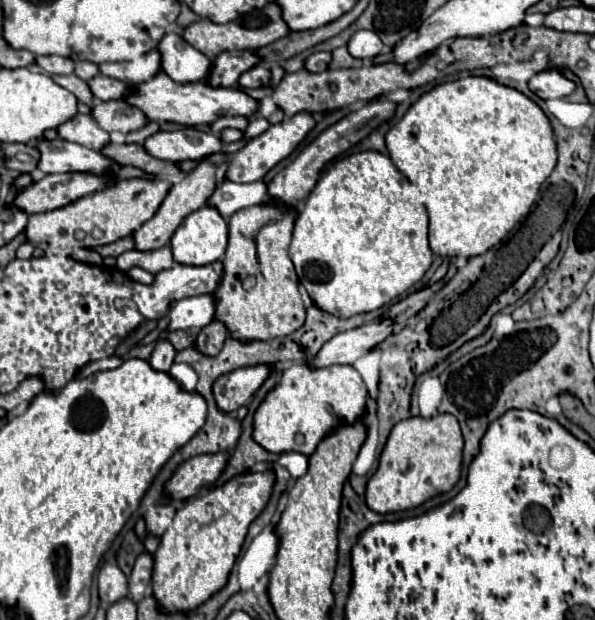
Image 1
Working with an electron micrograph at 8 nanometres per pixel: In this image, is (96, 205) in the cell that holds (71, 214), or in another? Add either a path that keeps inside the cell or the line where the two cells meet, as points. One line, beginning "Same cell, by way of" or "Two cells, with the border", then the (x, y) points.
Same cell, by way of (84, 205)

